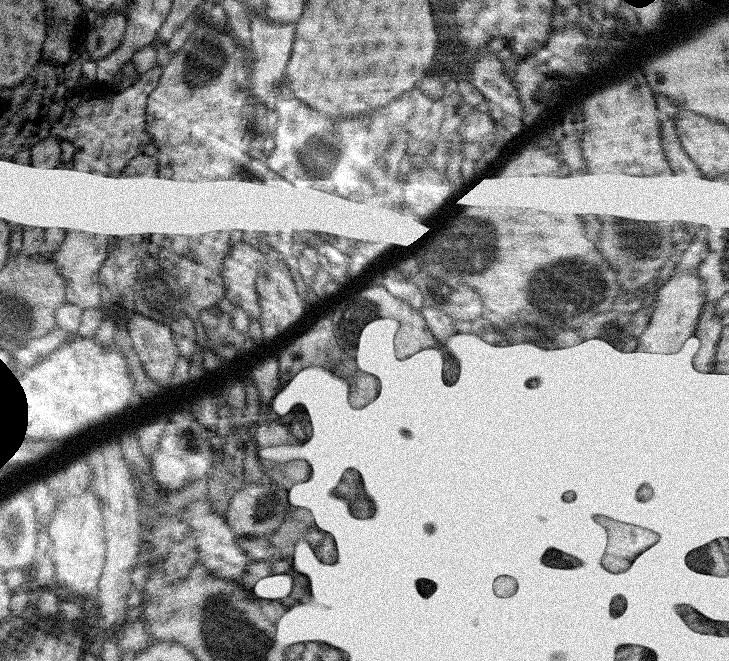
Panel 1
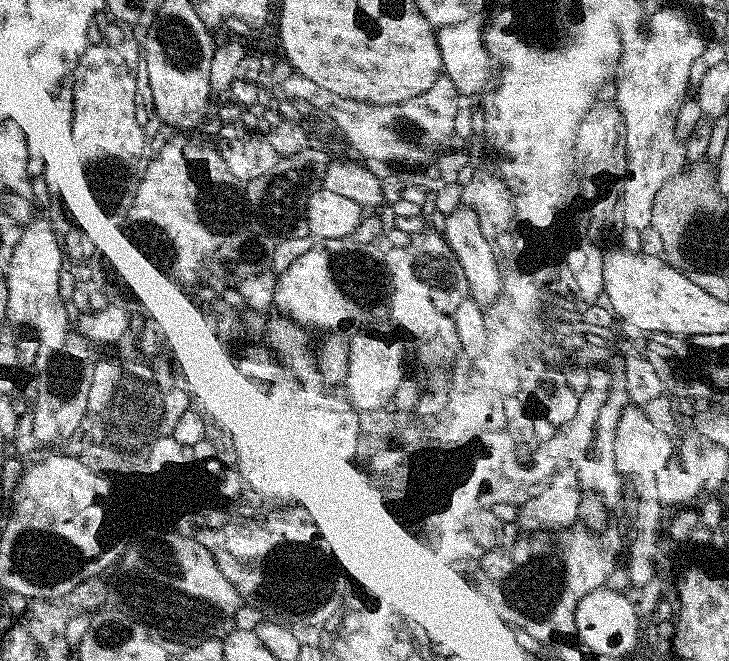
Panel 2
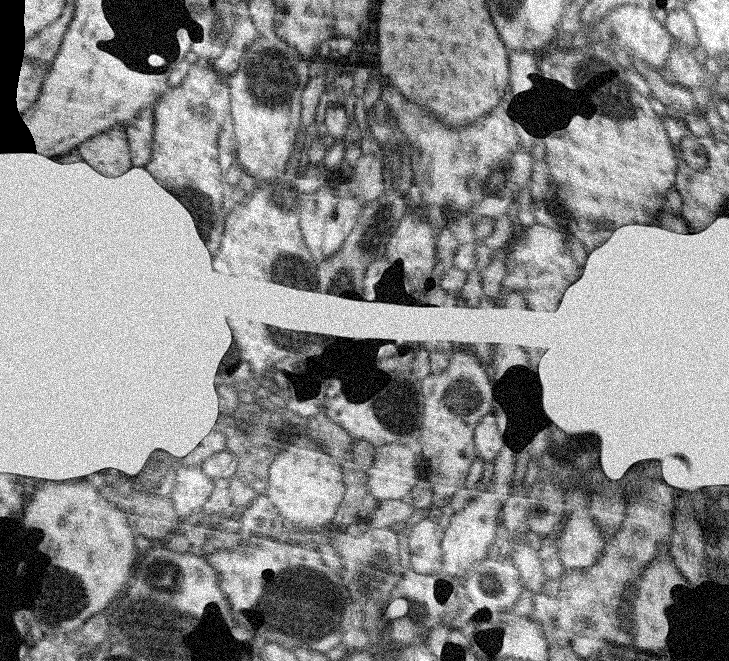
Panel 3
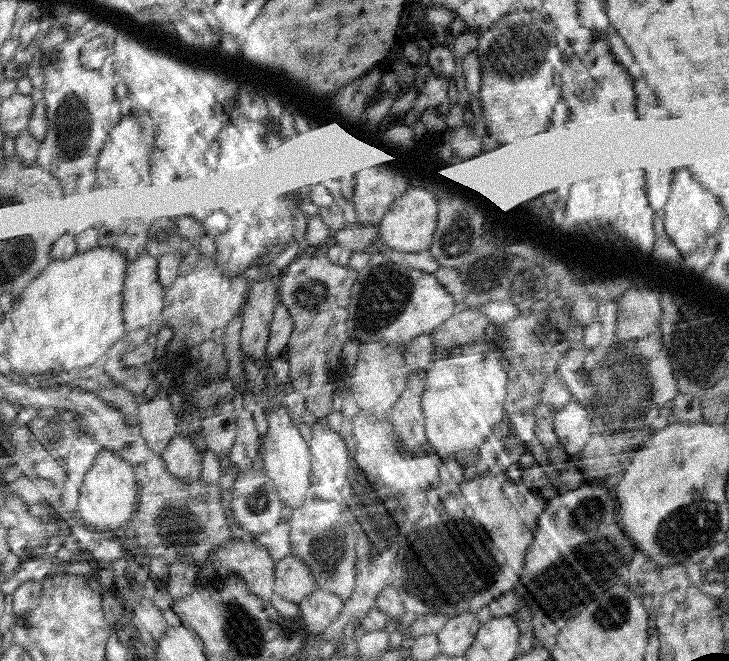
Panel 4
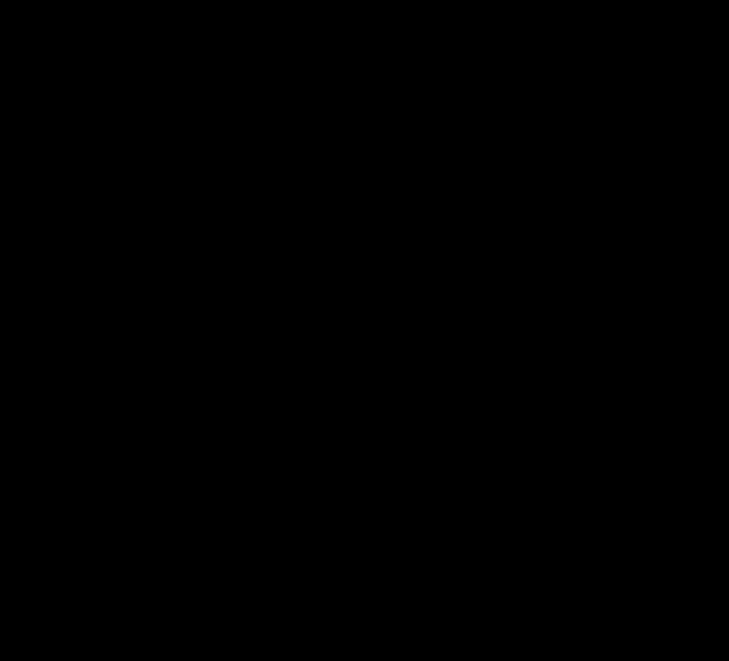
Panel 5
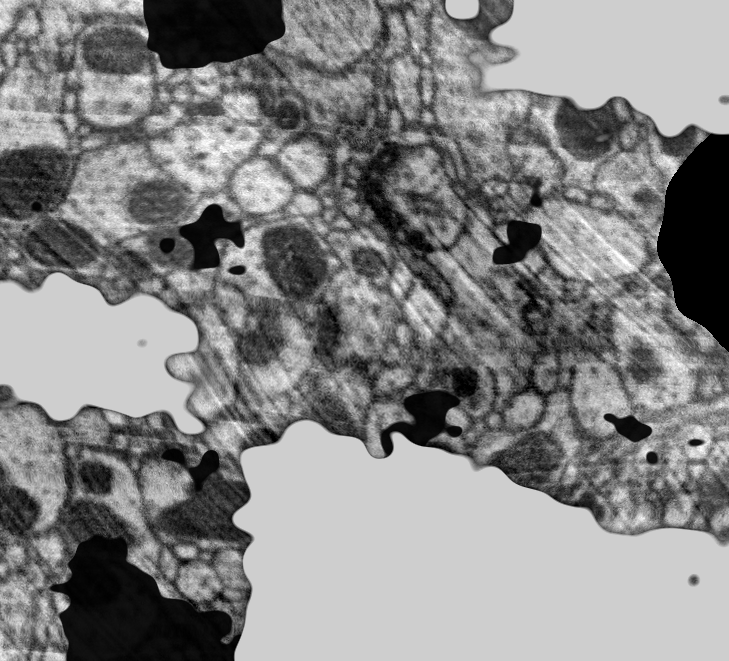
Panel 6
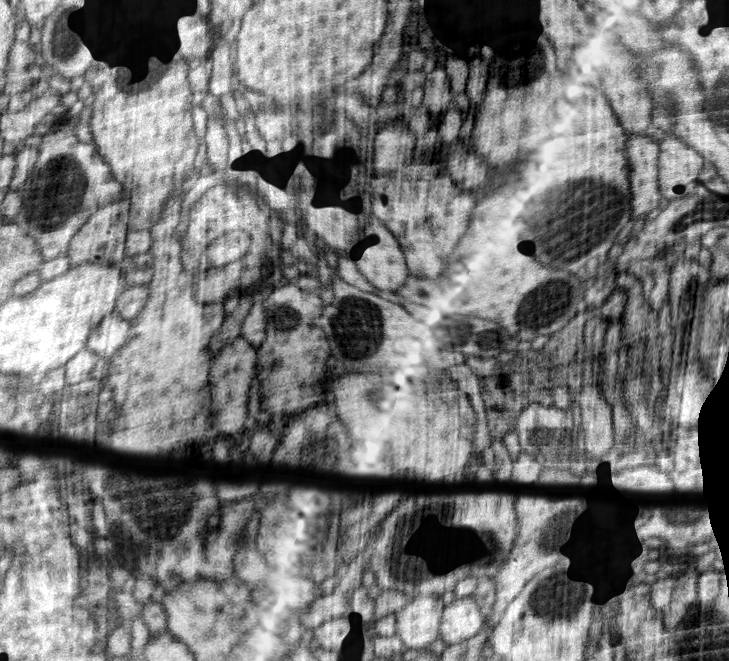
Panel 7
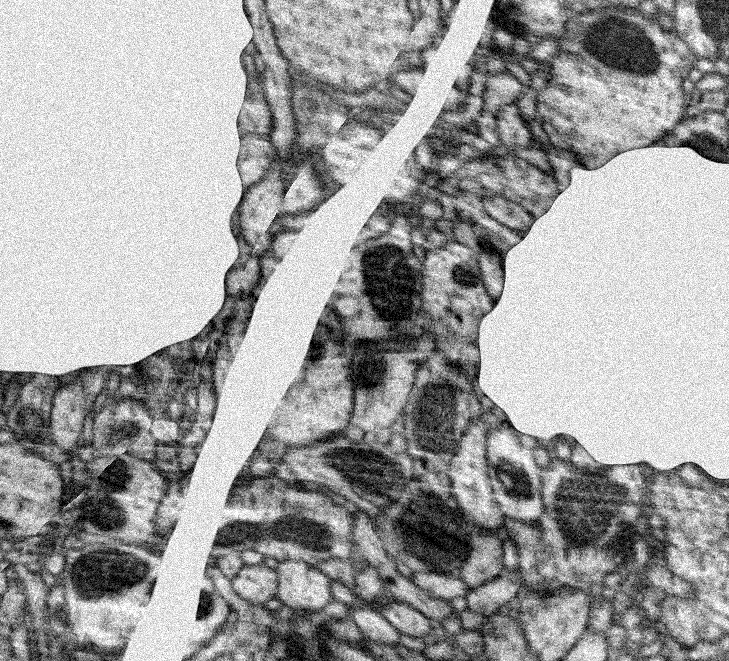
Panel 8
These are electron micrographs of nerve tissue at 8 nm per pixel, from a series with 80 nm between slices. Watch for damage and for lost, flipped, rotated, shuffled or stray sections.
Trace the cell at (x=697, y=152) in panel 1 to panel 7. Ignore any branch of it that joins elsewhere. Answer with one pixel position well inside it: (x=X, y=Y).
(x=679, y=164)

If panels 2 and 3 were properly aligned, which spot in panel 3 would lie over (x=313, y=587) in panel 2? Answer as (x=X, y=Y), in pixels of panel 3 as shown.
(x=320, y=612)

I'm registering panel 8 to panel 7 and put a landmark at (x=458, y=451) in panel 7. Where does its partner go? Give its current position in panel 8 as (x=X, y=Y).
(x=282, y=425)

